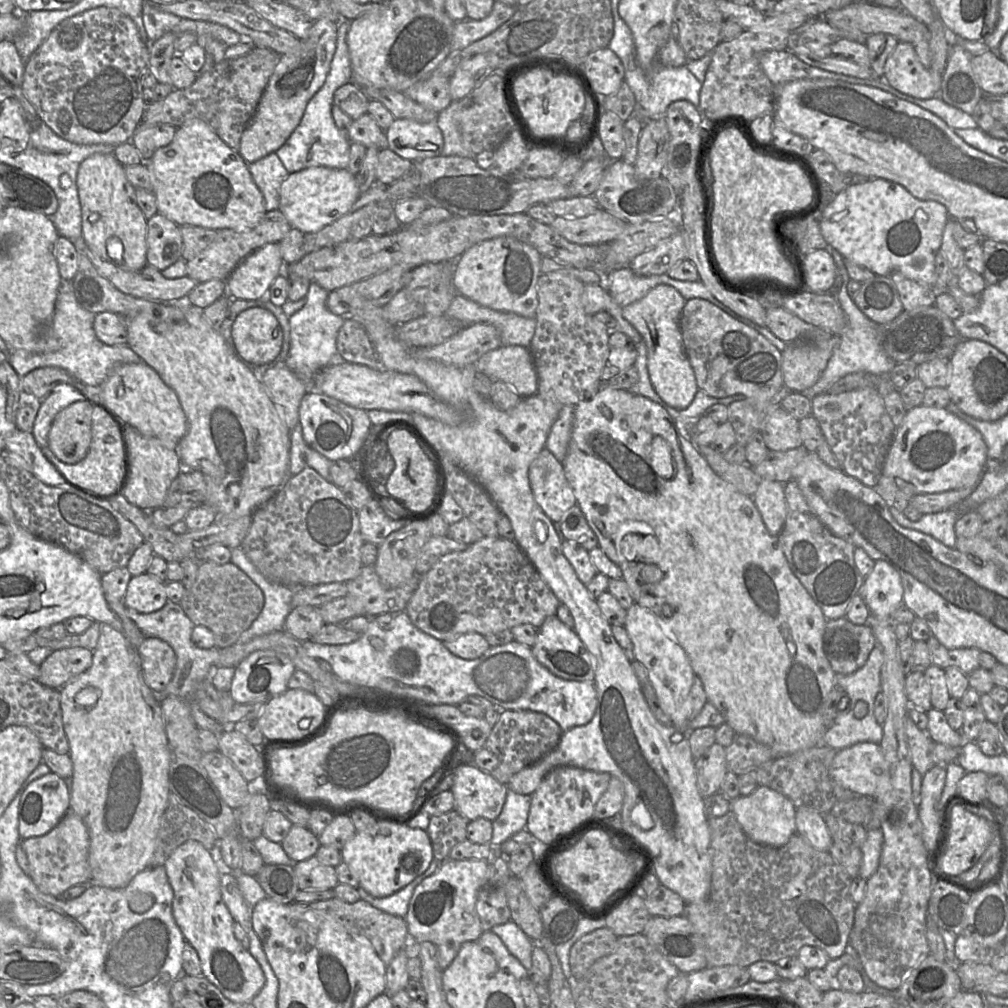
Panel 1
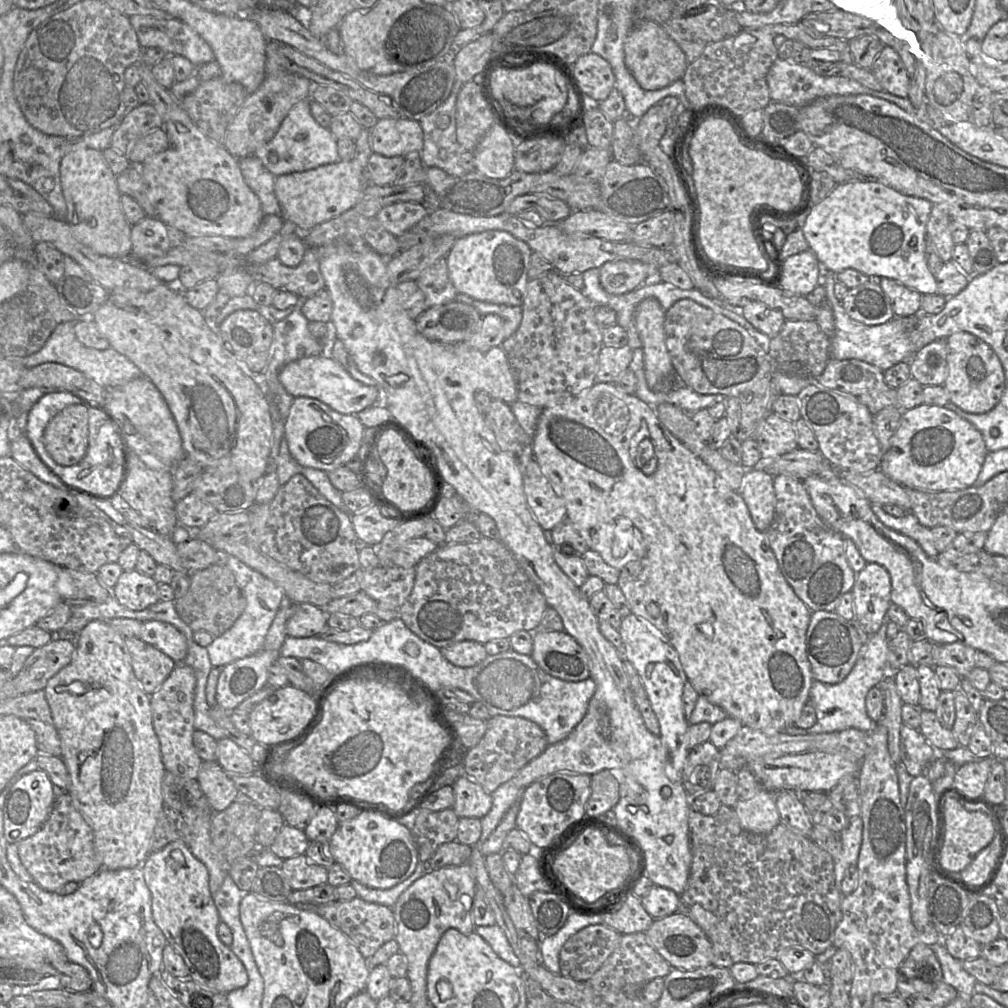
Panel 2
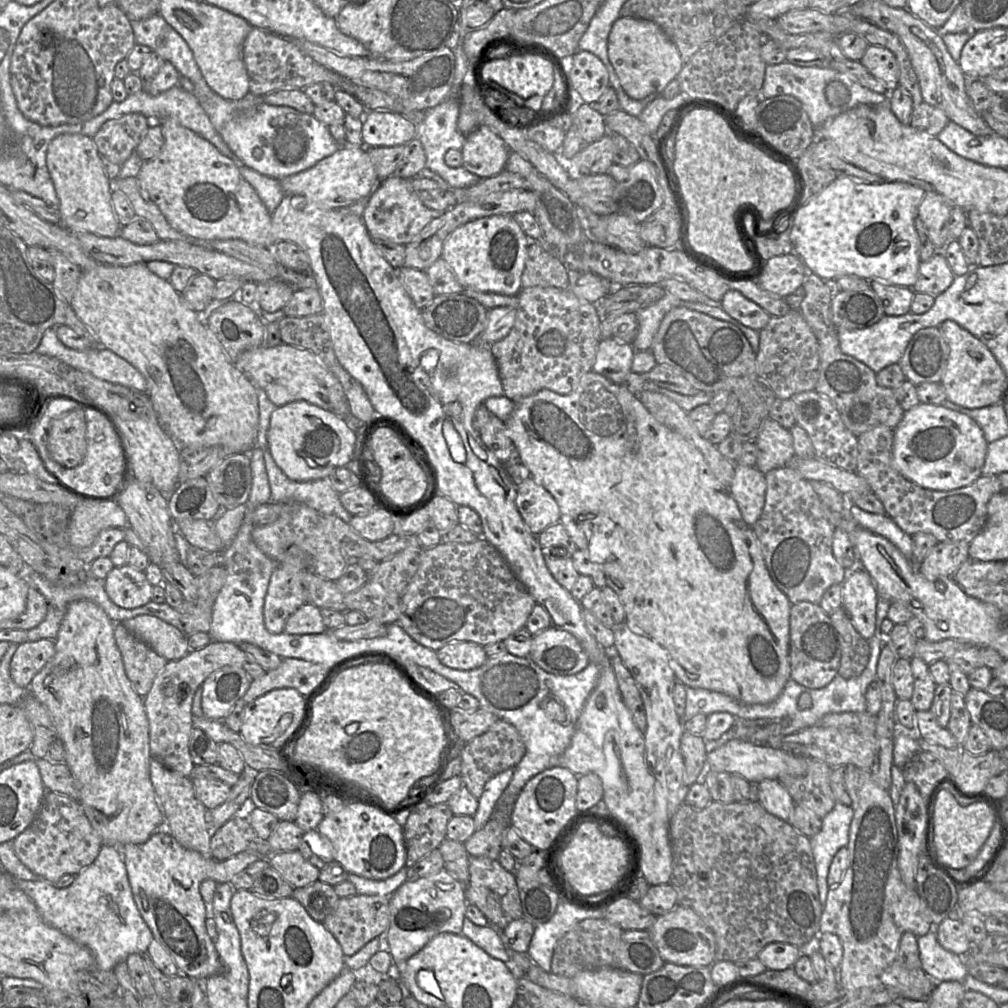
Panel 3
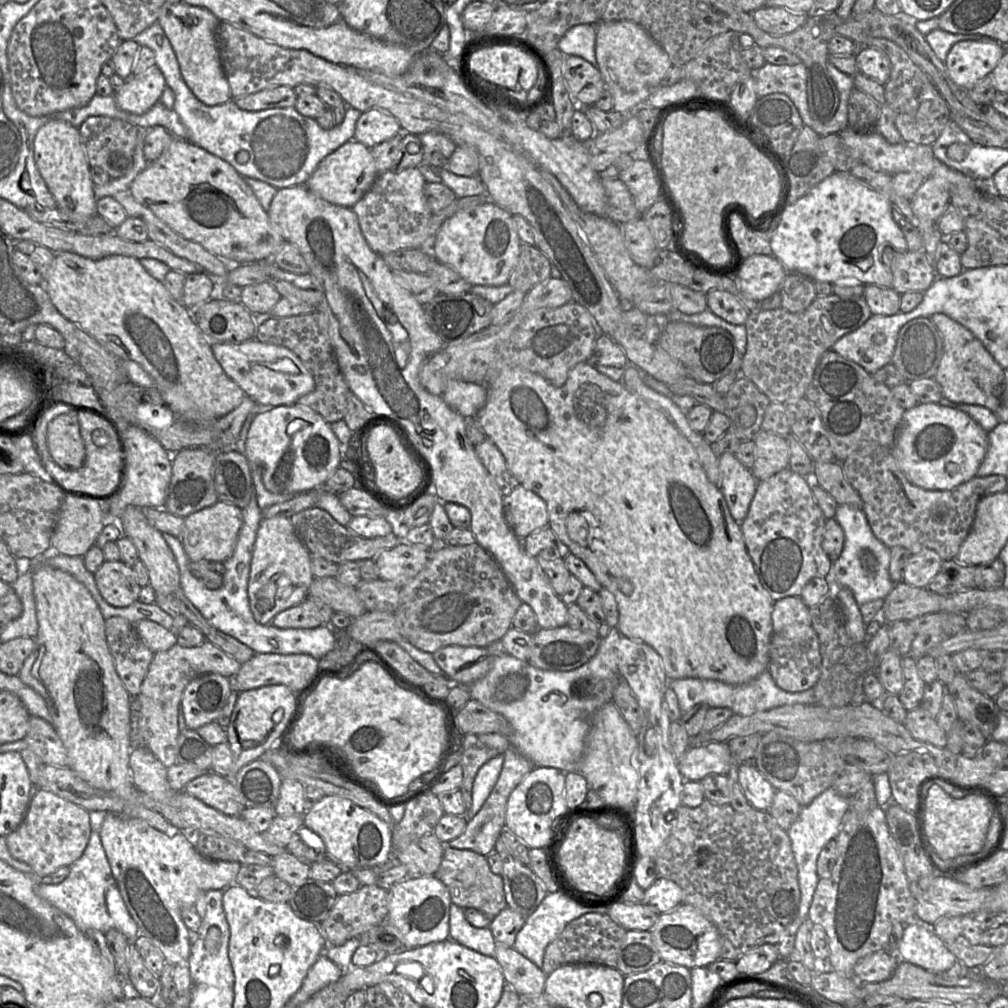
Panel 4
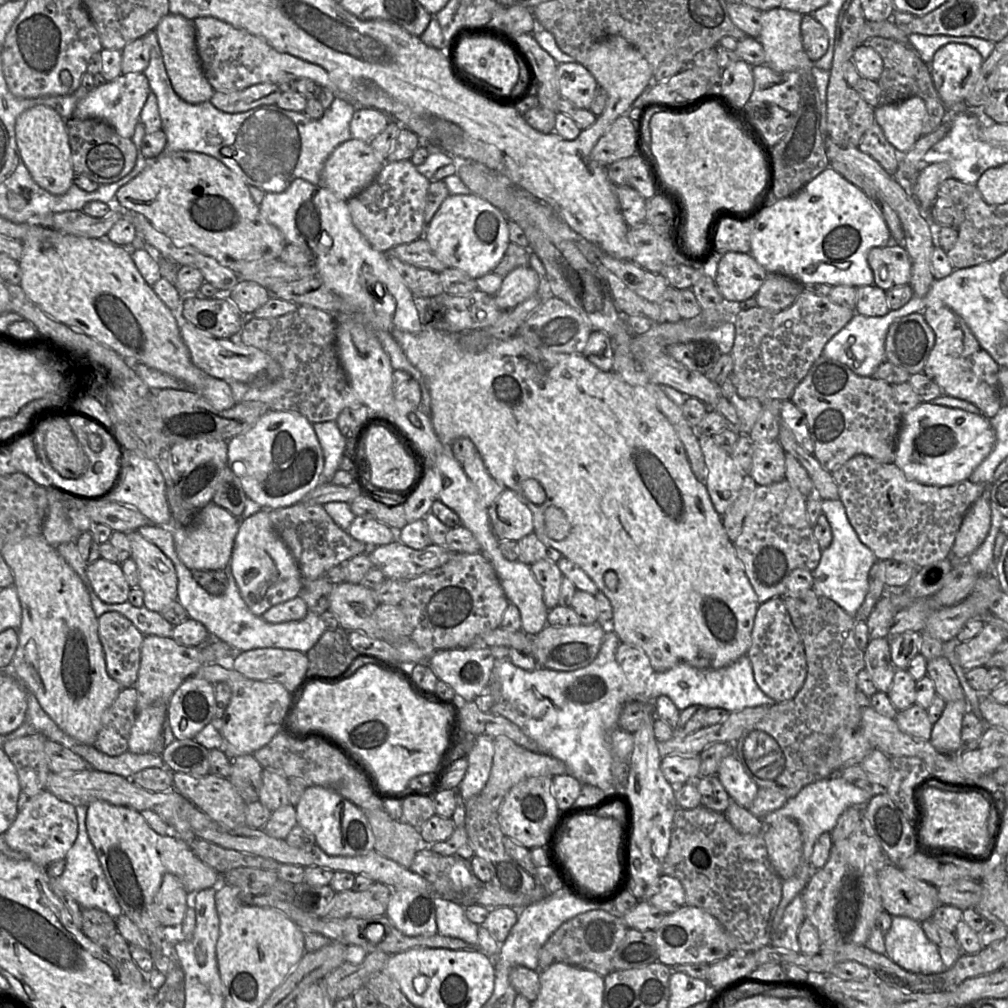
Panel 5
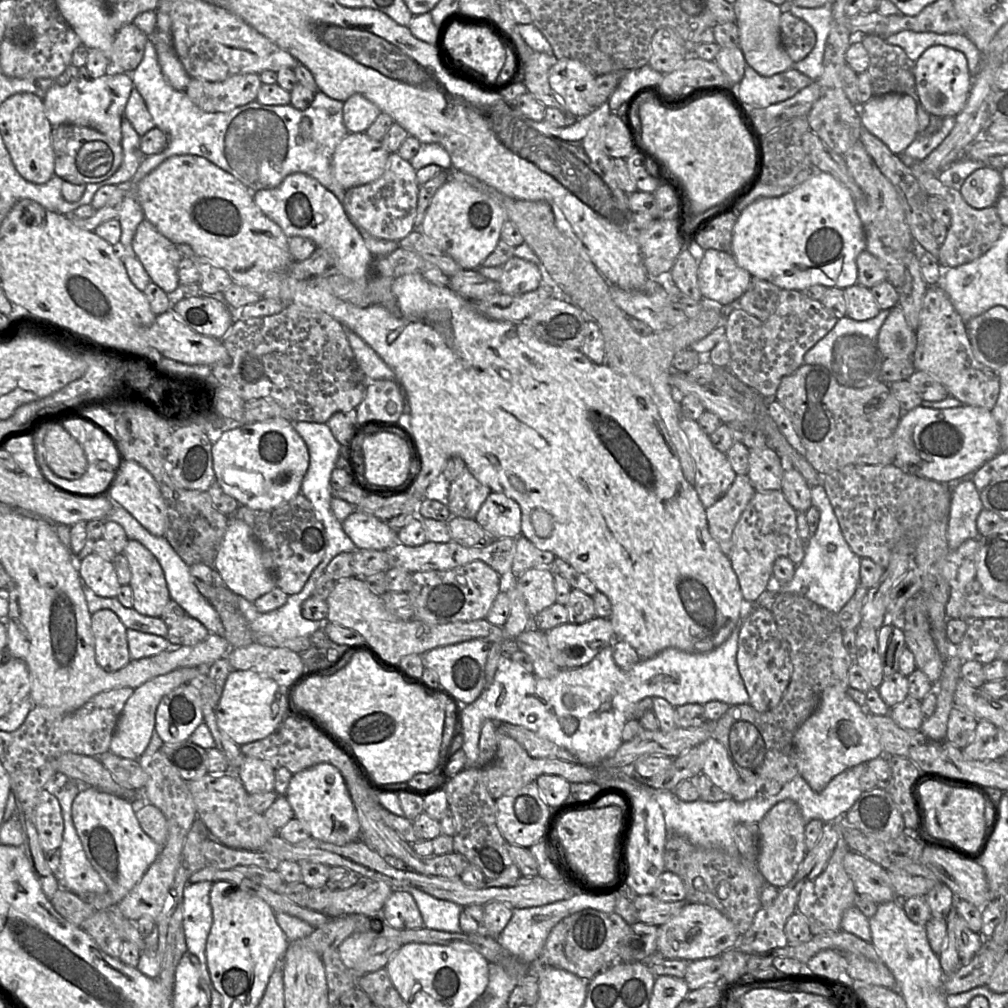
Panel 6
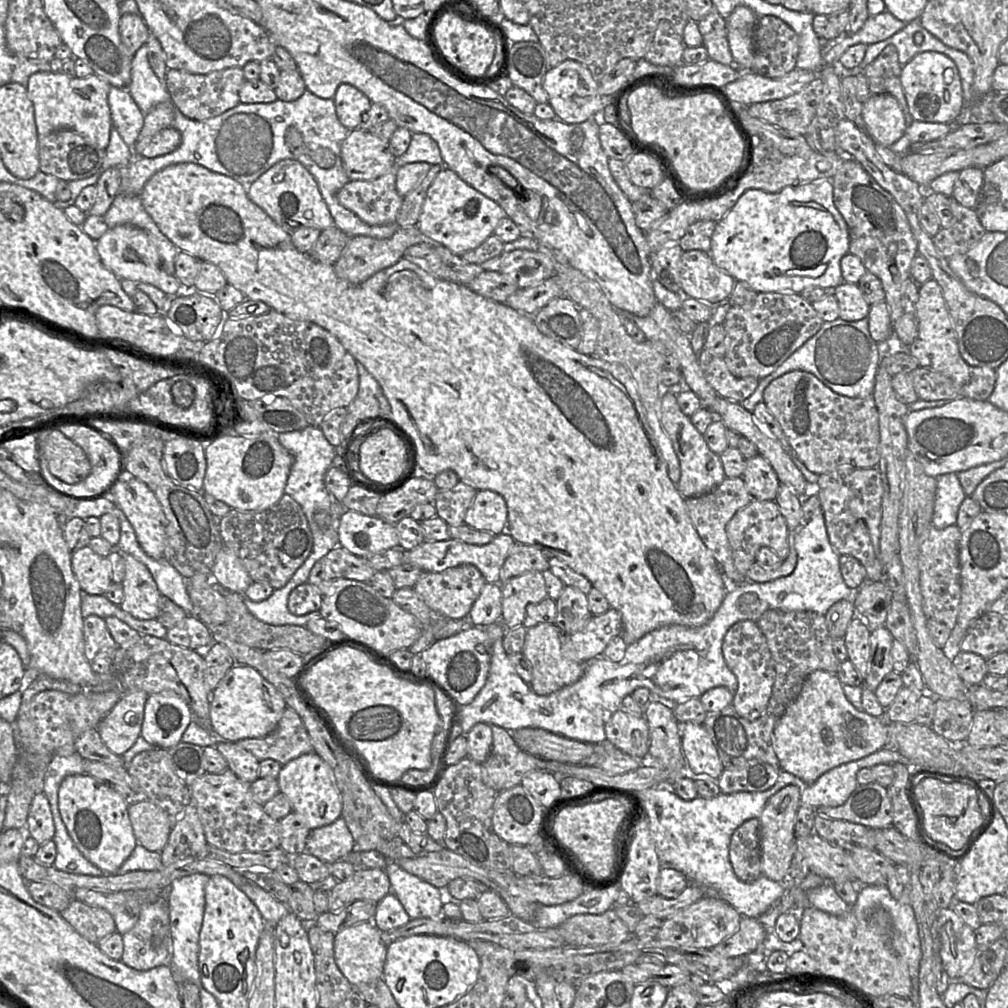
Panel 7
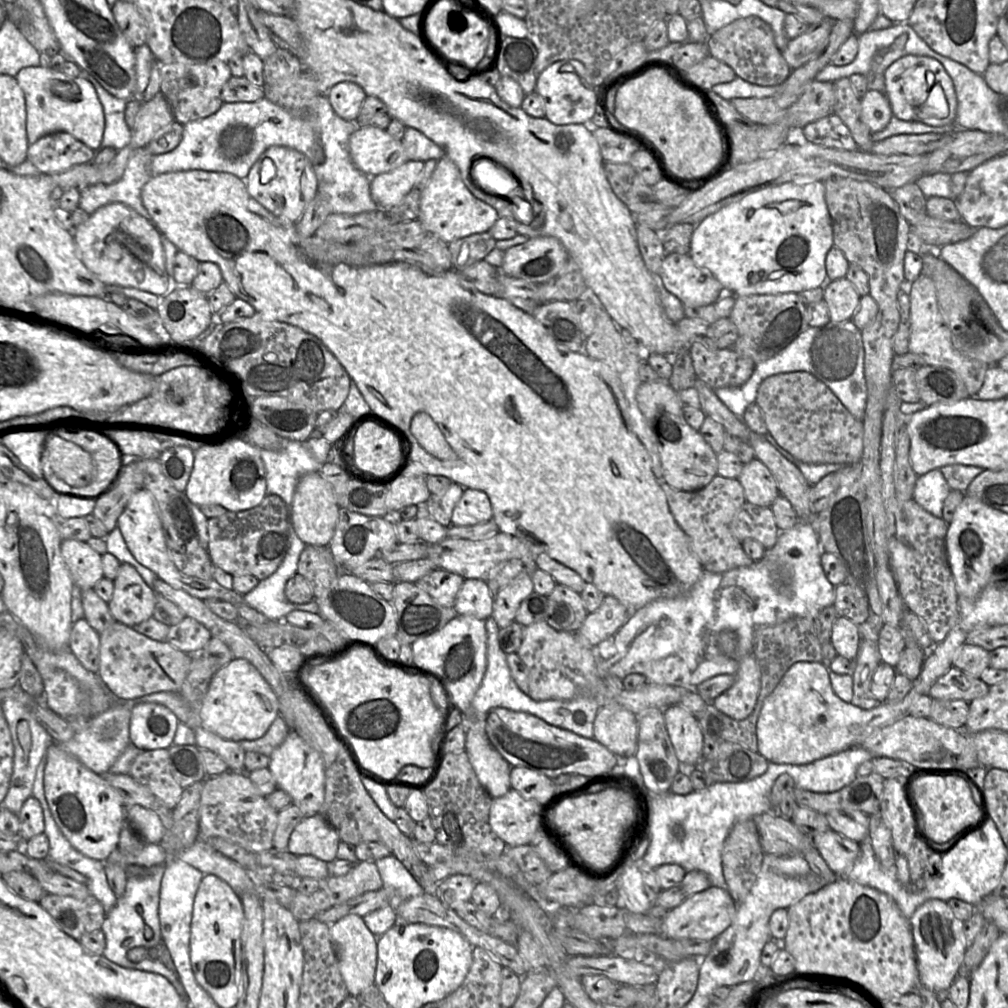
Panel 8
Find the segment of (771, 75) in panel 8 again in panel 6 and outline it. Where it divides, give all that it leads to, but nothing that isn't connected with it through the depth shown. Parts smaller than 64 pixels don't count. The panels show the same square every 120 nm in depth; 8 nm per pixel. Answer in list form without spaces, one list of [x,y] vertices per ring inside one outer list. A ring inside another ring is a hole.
[[[789,12],[780,18],[781,43],[794,63],[806,58],[816,43],[813,28],[804,20]]]

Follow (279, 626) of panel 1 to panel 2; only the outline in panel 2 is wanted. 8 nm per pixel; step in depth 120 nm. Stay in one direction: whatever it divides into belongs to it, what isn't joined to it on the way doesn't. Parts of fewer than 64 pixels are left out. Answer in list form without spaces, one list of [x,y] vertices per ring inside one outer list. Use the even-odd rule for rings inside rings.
[[[229,555],[226,566],[233,572],[235,581],[246,599],[246,607],[231,628],[221,636],[215,637],[206,647],[212,667],[224,667],[258,653],[263,649],[266,635],[285,594],[273,581],[253,570],[238,558]]]

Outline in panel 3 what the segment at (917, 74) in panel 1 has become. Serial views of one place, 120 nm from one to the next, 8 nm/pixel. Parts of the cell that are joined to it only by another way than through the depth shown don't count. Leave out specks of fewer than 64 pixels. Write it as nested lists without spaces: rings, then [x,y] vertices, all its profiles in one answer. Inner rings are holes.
[[[872,46],[866,49],[861,64],[892,92],[899,86],[899,65],[895,55],[885,47]]]

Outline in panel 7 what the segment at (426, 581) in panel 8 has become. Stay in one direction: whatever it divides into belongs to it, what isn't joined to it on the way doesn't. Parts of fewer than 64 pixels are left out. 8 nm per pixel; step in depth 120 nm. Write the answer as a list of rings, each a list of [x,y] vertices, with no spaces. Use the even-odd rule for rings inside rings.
[[[462,564],[442,572],[422,572],[413,589],[432,610],[451,619],[467,619],[486,580],[477,567]]]

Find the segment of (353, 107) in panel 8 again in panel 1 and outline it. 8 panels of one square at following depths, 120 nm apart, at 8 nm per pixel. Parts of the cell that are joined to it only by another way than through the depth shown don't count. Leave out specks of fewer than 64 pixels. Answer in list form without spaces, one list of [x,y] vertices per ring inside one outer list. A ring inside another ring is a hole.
[[[395,119],[385,131],[387,148],[412,162],[440,155],[443,135],[435,122],[420,123],[409,119]],[[432,143],[438,150],[426,150],[424,145]]]

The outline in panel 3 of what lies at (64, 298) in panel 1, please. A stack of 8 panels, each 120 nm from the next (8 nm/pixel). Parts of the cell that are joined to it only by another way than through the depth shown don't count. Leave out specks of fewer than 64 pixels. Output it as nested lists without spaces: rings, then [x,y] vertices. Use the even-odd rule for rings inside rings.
[[[51,327],[43,333],[42,339],[35,350],[37,353],[55,357],[71,368],[88,372],[101,380],[120,384],[139,392],[147,391],[147,383],[143,375],[125,359],[101,346],[90,347],[85,350],[68,348],[58,339],[55,328],[56,327]]]

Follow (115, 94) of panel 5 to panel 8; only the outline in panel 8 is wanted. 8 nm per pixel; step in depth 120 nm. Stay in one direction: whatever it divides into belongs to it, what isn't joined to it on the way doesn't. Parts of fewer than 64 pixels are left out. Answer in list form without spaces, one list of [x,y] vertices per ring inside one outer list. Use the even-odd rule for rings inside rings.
[[[40,65],[22,68],[14,78],[25,98],[26,134],[29,144],[48,134],[65,132],[93,151],[100,148],[105,126],[104,113],[95,87],[89,80],[79,76],[69,77]]]

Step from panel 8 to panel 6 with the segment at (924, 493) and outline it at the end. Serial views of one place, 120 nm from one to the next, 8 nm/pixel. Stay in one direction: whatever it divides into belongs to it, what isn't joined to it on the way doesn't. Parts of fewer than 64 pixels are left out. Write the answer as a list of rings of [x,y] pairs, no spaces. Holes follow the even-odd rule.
[[[971,477],[961,479],[953,485],[950,514],[947,525],[948,546],[955,550],[967,539],[978,538],[976,520],[984,509],[980,491],[971,481]]]

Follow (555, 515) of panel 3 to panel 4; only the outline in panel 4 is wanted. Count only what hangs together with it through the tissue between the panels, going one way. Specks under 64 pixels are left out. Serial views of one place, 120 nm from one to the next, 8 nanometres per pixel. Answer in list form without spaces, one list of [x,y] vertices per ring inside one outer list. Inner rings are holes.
[[[520,484],[504,496],[503,513],[507,524],[520,539],[548,527],[545,501]]]

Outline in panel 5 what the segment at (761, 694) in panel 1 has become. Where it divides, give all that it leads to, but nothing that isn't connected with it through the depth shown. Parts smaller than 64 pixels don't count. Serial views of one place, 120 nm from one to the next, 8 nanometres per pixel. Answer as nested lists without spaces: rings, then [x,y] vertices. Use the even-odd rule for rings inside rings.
[[[423,326],[417,333],[393,329],[390,334],[424,378],[430,395],[430,418],[439,440],[451,445],[456,439],[467,437],[474,443],[489,474],[506,489],[514,491],[532,512],[533,533],[537,538],[578,565],[597,585],[599,592],[609,599],[613,617],[608,629],[617,634],[620,643],[642,649],[656,672],[667,671],[679,663],[698,669],[719,669],[747,654],[755,615],[760,605],[757,595],[745,574],[743,563],[736,554],[734,543],[727,536],[721,515],[714,509],[705,484],[695,477],[681,440],[645,387],[630,385],[616,373],[600,370],[582,354],[541,350],[528,344],[519,335],[491,341],[481,351],[471,352],[460,344],[460,337],[464,333],[449,333]],[[549,507],[561,509],[571,524],[570,532],[562,540],[549,538],[545,531],[544,514]],[[608,571],[615,572],[616,582],[613,588],[616,590],[610,589],[604,580]]]

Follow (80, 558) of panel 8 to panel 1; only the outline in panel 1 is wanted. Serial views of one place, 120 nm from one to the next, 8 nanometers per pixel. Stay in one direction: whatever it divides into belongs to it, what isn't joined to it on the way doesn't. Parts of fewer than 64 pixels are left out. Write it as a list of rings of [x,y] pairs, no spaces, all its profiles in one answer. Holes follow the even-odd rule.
[[[148,572],[132,575],[123,598],[125,606],[142,613],[161,609],[168,602],[165,583]]]

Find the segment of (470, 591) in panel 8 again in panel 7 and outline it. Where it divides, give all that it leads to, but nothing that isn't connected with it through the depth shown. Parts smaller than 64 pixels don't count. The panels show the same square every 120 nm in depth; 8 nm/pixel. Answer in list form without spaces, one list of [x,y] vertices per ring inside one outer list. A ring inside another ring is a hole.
[[[486,583],[474,602],[468,620],[479,627],[498,623],[502,615],[502,589],[499,583]]]

